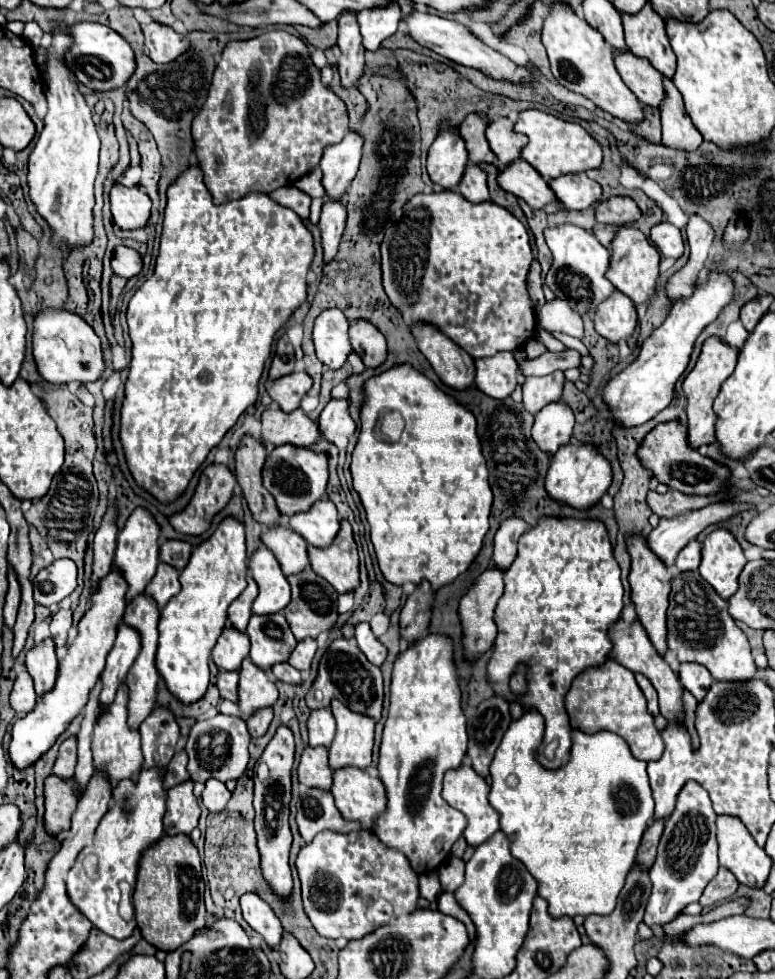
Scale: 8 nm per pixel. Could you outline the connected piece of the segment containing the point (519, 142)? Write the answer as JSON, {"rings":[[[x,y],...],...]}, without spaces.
{"rings":[[[508,117],[494,119],[486,127],[486,139],[498,159],[498,165],[508,165],[510,161],[518,159],[526,143],[526,137],[522,133],[514,133],[512,127],[514,123]]]}

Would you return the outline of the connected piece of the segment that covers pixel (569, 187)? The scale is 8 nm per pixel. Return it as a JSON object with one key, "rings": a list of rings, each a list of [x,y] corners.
{"rings":[[[584,173],[562,175],[558,179],[550,179],[548,185],[554,191],[556,199],[566,209],[572,209],[572,211],[588,209],[592,203],[596,203],[602,197],[600,185],[592,179],[588,179]]]}

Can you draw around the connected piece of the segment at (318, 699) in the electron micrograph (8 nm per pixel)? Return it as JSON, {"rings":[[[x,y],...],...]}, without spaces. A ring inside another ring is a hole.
{"rings":[[[334,639],[328,647],[328,651],[322,655],[320,665],[318,665],[318,675],[306,693],[306,705],[310,709],[322,709],[330,707],[332,699],[342,701],[346,707],[354,709],[356,713],[364,713],[374,717],[376,721],[380,719],[382,713],[382,701],[384,701],[384,679],[382,671],[376,665],[370,665],[362,653],[358,653],[358,645],[348,639]]]}

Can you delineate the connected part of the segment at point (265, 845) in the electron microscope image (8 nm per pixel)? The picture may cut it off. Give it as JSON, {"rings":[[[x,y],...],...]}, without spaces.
{"rings":[[[280,727],[274,735],[274,739],[268,743],[268,747],[262,753],[262,761],[270,769],[270,779],[266,783],[260,783],[256,779],[256,789],[254,789],[254,829],[256,829],[256,845],[260,851],[260,865],[262,865],[262,877],[266,877],[266,883],[270,885],[270,891],[276,897],[290,899],[292,895],[292,875],[288,867],[288,853],[290,853],[290,843],[292,843],[292,833],[288,827],[288,803],[290,803],[290,769],[294,763],[294,737],[288,727]]]}

